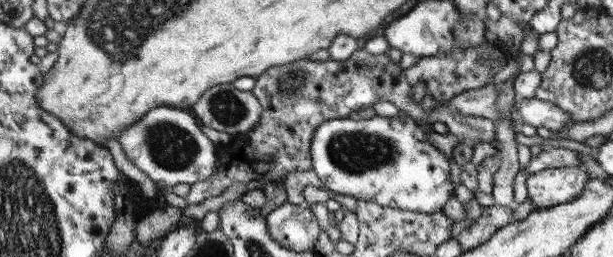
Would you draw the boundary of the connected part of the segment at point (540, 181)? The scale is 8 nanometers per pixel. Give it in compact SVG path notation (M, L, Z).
M583 167L544 169L527 176L528 198L535 210L571 202L582 193L588 178Z

